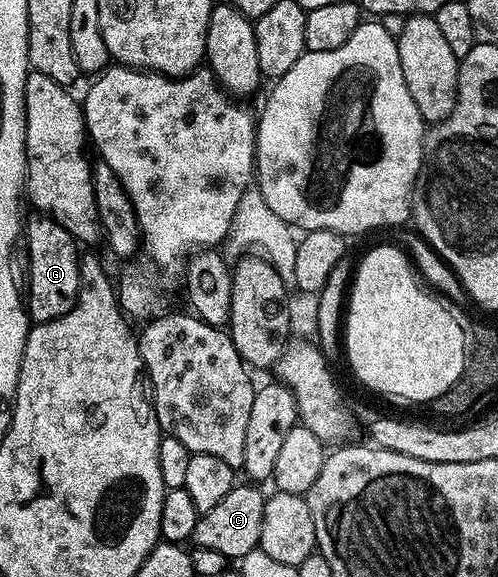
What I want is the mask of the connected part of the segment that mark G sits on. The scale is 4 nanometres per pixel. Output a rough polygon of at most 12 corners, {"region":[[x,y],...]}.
{"region":[[47,213],[25,220],[26,308],[53,321],[80,294],[78,242]]}

